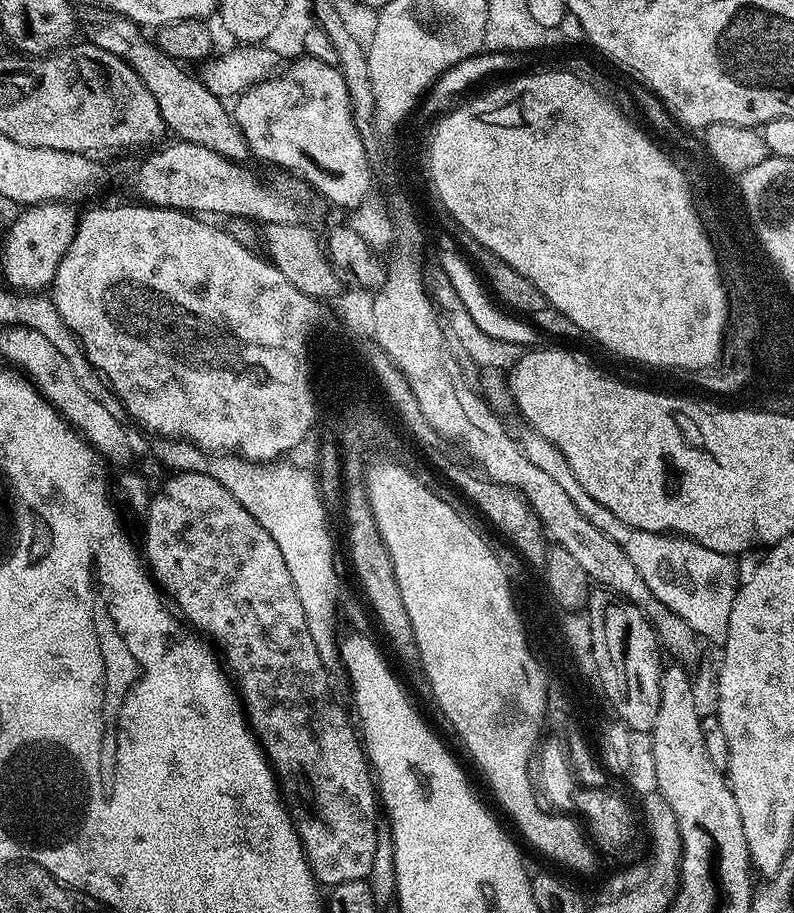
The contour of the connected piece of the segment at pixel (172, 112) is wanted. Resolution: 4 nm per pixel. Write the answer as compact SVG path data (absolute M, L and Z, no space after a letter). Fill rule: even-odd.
M89 6L85 12L81 11L78 16L79 23L82 25L82 32L85 32L87 43L98 46L102 50L110 50L118 58L122 58L135 72L140 75L146 90L154 94L154 102L158 102L158 110L164 119L164 127L169 133L173 132L173 137L194 142L198 146L206 146L206 150L214 150L214 154L222 154L228 160L244 162L249 159L250 153L248 143L242 134L242 130L236 124L233 113L224 109L225 101L221 97L210 94L206 90L203 79L199 75L191 76L187 72L185 65L181 61L170 58L167 54L156 45L155 39L148 40L145 29L136 24L130 18L126 18L117 12L111 12L109 8L98 8Z

